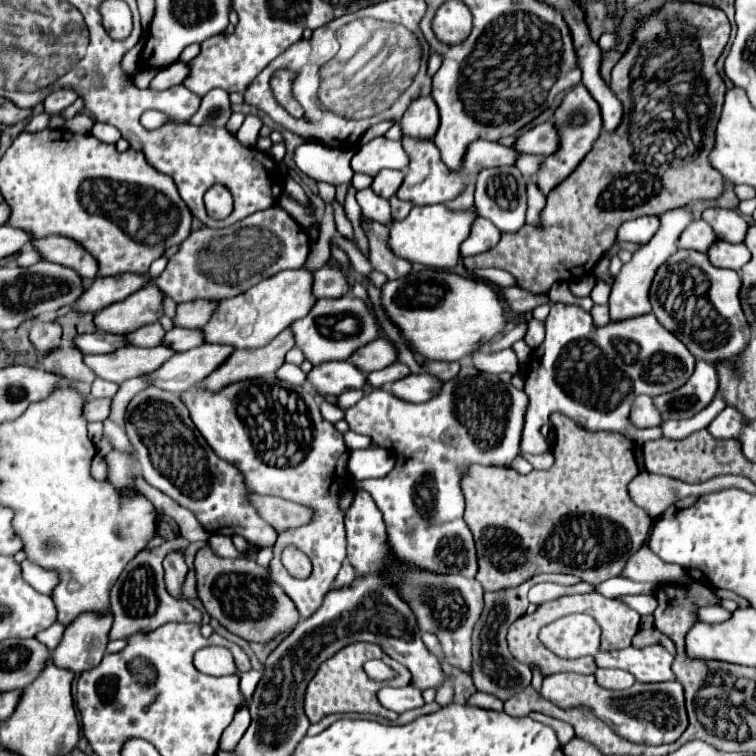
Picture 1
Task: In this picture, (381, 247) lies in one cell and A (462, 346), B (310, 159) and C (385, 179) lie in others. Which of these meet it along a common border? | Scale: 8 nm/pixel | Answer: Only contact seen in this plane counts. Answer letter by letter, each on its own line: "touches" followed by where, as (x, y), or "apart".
A: touches (401, 277)
B: apart
C: apart

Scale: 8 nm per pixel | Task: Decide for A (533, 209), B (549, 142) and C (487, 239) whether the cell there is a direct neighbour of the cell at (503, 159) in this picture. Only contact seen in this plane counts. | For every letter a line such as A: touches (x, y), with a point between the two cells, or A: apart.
A: apart
B: touches (516, 149)
C: apart

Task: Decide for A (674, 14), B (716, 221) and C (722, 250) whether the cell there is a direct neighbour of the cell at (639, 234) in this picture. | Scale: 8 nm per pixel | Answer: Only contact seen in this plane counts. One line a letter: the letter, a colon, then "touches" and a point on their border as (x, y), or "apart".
A: touches (633, 219)
B: apart
C: apart

